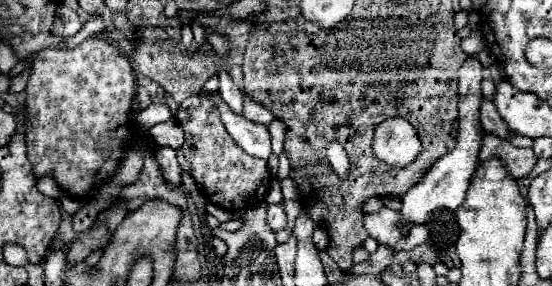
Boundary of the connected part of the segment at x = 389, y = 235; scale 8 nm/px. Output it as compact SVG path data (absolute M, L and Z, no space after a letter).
M382 207L380 213L368 213L364 217L364 227L380 244L388 244L398 251L410 251L414 245L420 245L428 237L428 229L424 225L418 225L412 229L410 237L402 237L398 229L398 211L390 211L388 207Z

